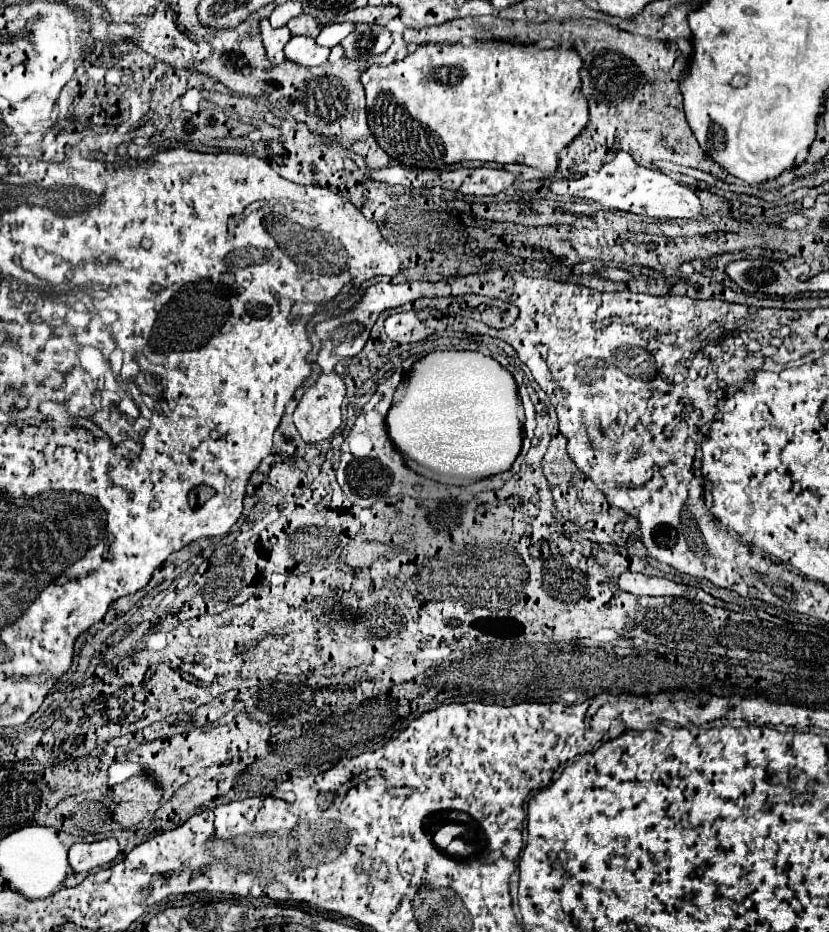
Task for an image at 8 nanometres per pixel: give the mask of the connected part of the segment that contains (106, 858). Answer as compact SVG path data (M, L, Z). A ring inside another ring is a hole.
M105 838L93 844L73 844L69 848L69 864L75 872L89 874L95 868L111 864L119 854L119 844L115 838Z

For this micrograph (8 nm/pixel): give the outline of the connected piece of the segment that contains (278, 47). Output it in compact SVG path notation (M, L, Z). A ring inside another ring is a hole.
M261 20L259 22L261 26L261 38L263 38L263 44L265 44L265 50L267 50L267 56L273 64L281 64L285 58L283 58L283 48L285 44L291 40L291 32L287 26L281 26L281 28L273 28L269 24L269 20Z

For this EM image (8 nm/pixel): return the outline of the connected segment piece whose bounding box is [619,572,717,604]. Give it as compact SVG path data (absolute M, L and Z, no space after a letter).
M625 572L623 578L619 578L619 586L637 596L683 596L683 598L699 598L701 602L707 602L707 604L717 602L711 598L711 594L697 590L695 586L685 586L667 578L647 576L647 574Z

